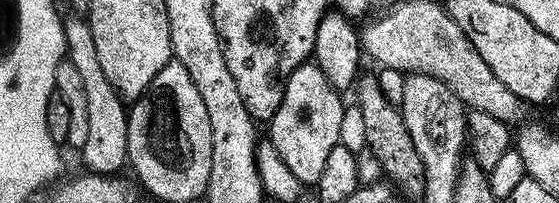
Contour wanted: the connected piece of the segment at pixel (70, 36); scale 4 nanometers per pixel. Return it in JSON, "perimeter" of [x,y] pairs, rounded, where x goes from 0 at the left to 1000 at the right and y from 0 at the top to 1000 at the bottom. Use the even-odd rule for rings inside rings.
{"perimeter":[[[148,79],[120,89],[114,103],[114,241],[120,296],[140,330],[140,374],[147,389],[147,429],[154,429],[154,704],[140,739],[140,773],[150,788],[150,813],[159,857],[165,862],[208,862],[215,828],[227,818],[227,616],[229,552],[224,502],[216,498],[204,429],[197,429],[197,404],[190,394],[190,365],[182,350],[182,325],[175,315],[175,251],[168,232],[168,172],[161,153],[156,99]]]}

